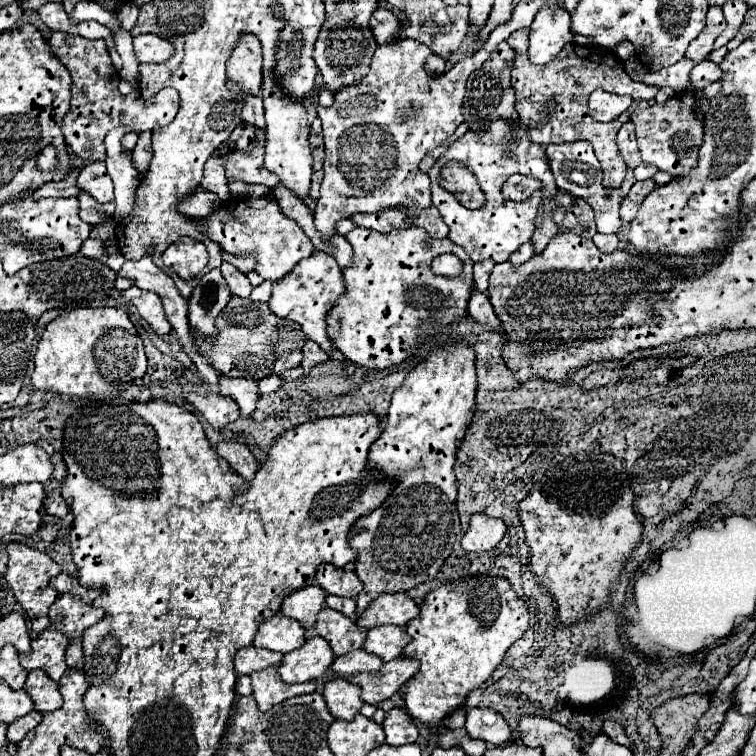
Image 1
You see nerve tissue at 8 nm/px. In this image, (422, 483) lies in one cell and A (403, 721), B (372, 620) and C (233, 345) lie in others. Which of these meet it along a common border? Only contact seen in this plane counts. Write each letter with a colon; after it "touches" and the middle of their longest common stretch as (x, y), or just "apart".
A: apart
B: touches (377, 597)
C: apart

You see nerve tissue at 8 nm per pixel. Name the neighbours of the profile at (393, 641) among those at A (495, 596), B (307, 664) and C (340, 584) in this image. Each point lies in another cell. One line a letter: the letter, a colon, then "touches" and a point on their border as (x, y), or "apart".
A: touches (408, 642)
B: apart
C: apart

